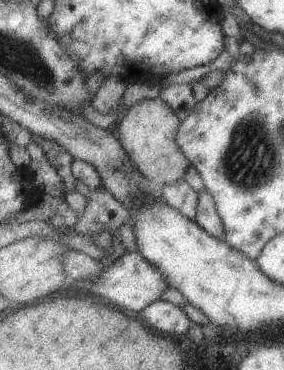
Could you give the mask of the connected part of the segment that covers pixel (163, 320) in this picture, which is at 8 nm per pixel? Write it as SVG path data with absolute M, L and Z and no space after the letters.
M157 300L154 304L149 304L137 316L147 322L149 326L153 326L155 330L163 332L163 334L185 336L185 334L189 334L191 326L195 324L181 306L175 306L171 302L161 300Z

